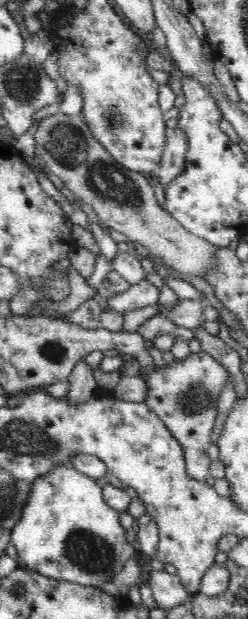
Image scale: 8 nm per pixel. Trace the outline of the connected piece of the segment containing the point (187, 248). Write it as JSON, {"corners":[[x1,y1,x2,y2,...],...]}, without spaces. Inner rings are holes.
{"corners":[[64,115,43,118,35,132,35,154,40,155,52,174,65,183,65,186,74,192,77,201,90,204,96,212,99,222,117,230,121,235,126,235,130,241,137,241,157,258,161,258,166,266,196,278,203,278,209,284,210,278,214,279,219,271,218,245,190,232,179,220,176,220,170,212,160,206,156,201,153,187,153,176,144,172,138,172,126,168,116,162,114,157,100,144,87,130,86,121,80,115]]}

